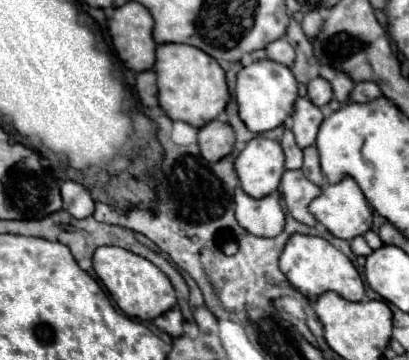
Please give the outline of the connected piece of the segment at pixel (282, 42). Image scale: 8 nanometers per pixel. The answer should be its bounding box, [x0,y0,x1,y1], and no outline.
[266,38,294,66]

